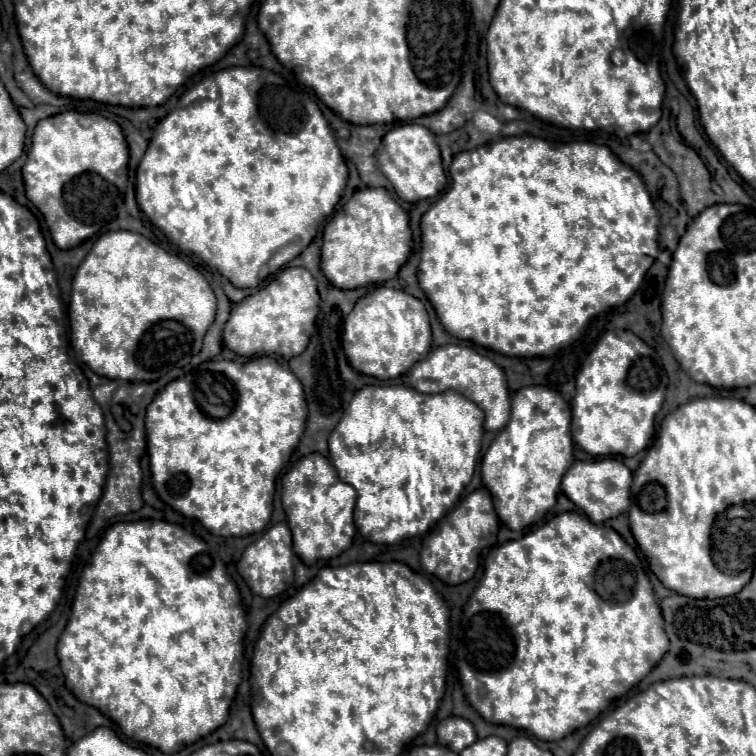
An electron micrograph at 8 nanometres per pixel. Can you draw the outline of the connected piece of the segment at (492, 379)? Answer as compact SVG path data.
M446 344L446 346L432 348L424 360L418 360L412 366L412 370L408 372L408 382L414 390L422 394L440 394L446 390L454 390L464 398L476 402L486 414L486 424L484 424L486 430L492 432L502 430L510 420L512 408L510 408L510 396L508 396L504 372L490 358L478 354L470 346Z

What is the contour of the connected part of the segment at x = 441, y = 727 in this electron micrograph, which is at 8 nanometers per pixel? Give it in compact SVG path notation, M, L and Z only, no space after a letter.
M450 716L442 720L436 728L438 742L446 748L452 748L452 752L462 752L468 744L474 744L478 740L474 726L458 716Z

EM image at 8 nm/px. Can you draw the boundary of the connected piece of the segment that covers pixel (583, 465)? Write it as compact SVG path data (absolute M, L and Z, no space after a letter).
M596 458L596 460L586 460L586 462L578 460L564 474L562 492L578 508L582 508L592 522L602 524L612 516L616 518L618 514L628 512L630 484L632 484L632 472L620 460L614 460L614 458Z

